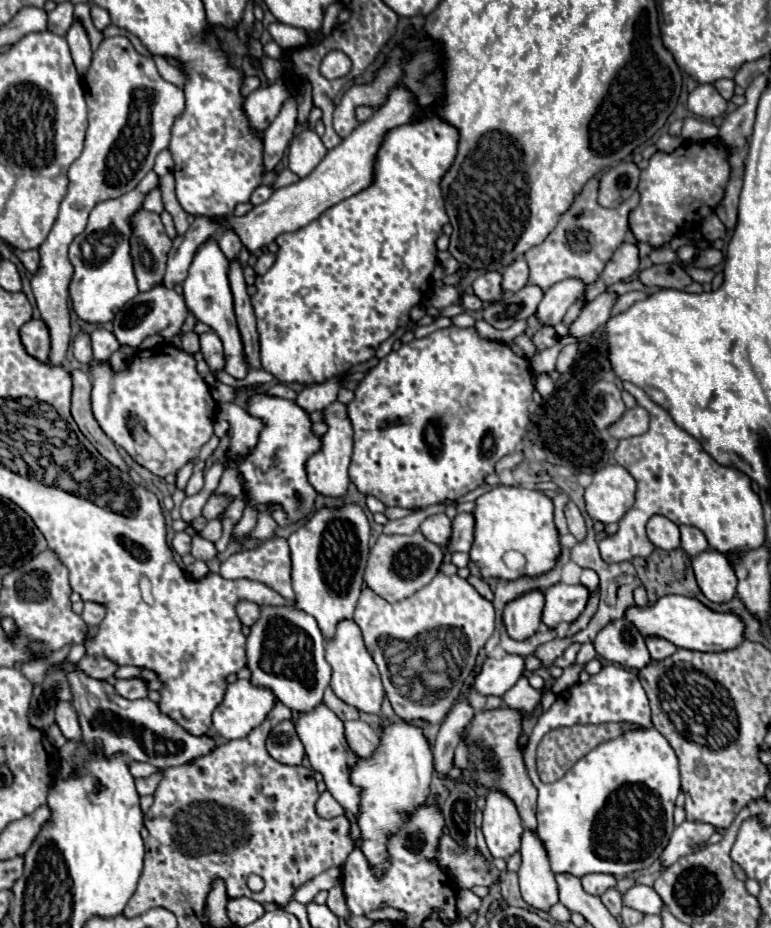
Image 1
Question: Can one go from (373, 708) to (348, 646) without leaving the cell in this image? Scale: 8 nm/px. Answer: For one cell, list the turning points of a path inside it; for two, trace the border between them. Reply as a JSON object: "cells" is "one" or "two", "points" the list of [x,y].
{"cells":"one","points":[[354,675]]}

